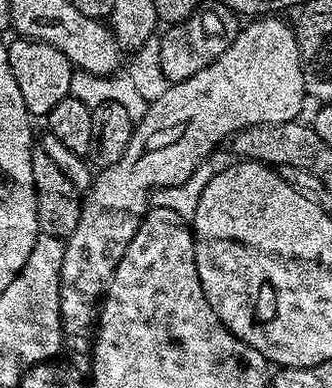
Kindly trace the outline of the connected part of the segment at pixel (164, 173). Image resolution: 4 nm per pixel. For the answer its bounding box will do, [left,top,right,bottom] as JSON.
[60,16,308,372]

